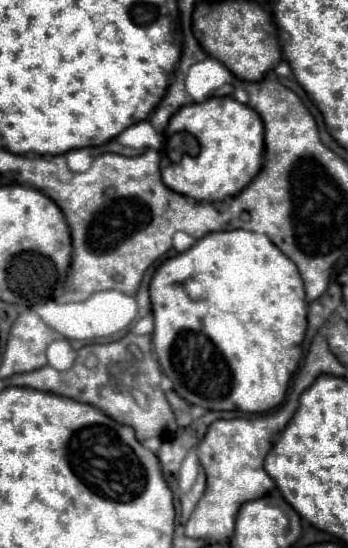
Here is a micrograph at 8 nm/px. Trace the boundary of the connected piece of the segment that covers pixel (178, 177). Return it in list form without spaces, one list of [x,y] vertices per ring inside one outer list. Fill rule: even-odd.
[[[230,96],[210,98],[202,104],[180,108],[170,118],[166,136],[172,136],[176,132],[188,132],[200,144],[200,152],[196,156],[186,154],[176,164],[166,156],[162,158],[164,184],[178,194],[206,202],[224,200],[238,194],[260,172],[264,154],[264,124],[250,106],[240,104]]]

